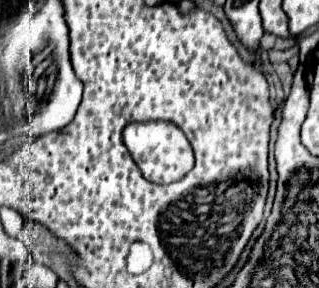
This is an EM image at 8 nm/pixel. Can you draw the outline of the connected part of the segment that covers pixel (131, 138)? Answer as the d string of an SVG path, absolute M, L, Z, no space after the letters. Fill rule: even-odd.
M135 122L123 130L123 138L143 178L149 182L157 180L155 184L171 184L181 180L193 168L191 146L185 140L185 134L171 122Z

